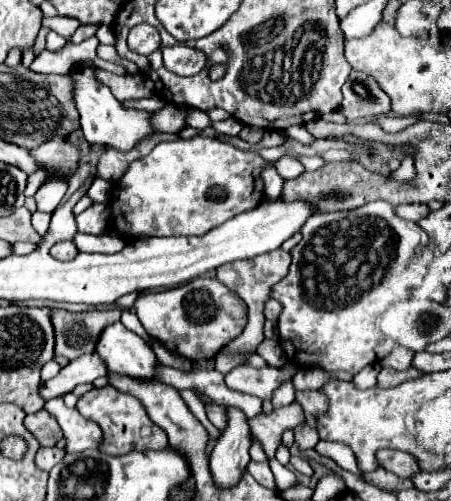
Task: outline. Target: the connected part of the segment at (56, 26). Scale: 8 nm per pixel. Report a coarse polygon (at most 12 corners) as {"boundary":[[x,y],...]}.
{"boundary":[[43,18],[43,26],[57,34],[69,36],[79,26],[69,18]]}

